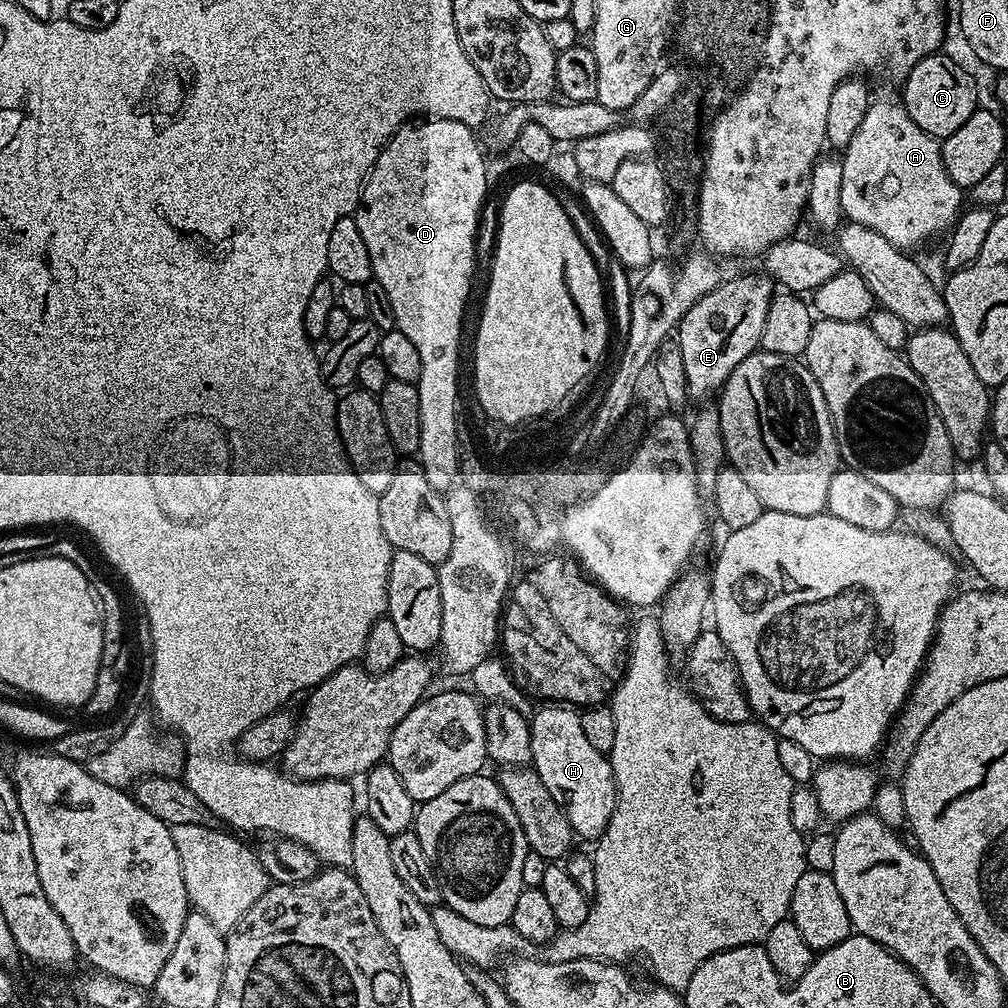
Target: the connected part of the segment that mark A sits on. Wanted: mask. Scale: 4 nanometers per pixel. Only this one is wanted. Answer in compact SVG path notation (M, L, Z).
M873 99L866 110L866 118L862 118L862 126L858 126L858 134L854 134L854 138L851 139L842 154L842 210L845 217L851 223L861 224L878 234L882 234L882 238L886 238L901 250L912 250L910 248L914 247L915 244L920 244L923 240L938 235L939 232L947 233L961 211L960 196L962 196L962 190L952 181L950 174L946 170L944 159L940 153L941 147L941 141L937 137L926 134L926 130L922 130L922 126L918 126L908 117L908 112L905 110L903 103L896 101L895 104L892 100Z

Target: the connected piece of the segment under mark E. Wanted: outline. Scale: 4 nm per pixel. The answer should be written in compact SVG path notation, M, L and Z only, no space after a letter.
M767 275L760 276L736 276L733 280L725 279L712 292L706 294L700 300L694 302L681 317L678 323L678 331L674 339L680 344L683 369L686 374L687 399L704 400L708 395L719 393L724 387L728 376L743 360L760 348L762 338L762 326L766 326L766 312L770 310L770 302L774 295L774 284Z

